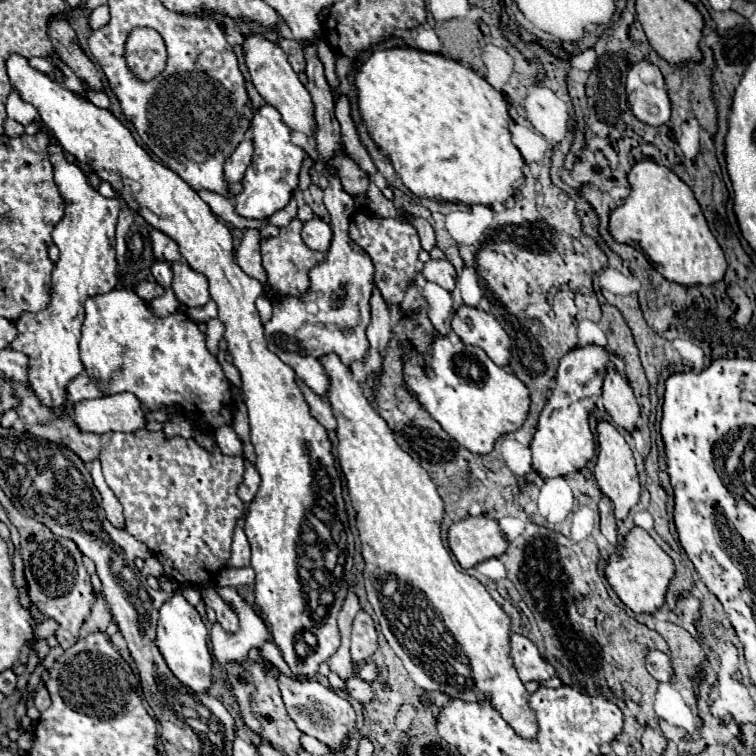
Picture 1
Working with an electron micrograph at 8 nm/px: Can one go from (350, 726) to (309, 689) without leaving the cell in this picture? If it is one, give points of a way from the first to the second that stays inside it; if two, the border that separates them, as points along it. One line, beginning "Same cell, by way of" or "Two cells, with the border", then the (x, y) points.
Same cell, by way of (338, 712)

